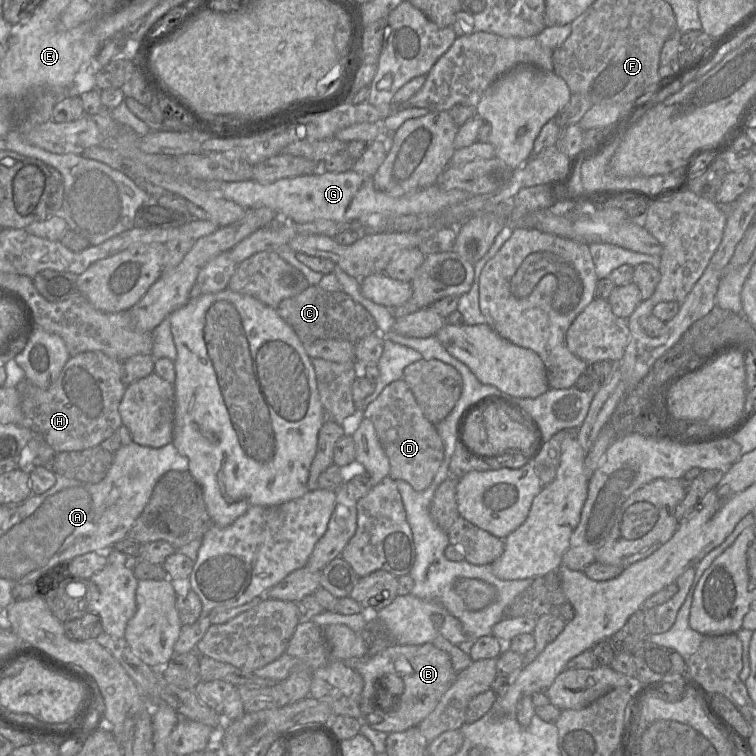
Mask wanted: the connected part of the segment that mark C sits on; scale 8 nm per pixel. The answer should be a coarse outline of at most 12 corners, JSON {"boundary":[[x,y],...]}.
{"boundary":[[310,285],[276,311],[303,345],[378,332],[343,291]]}

